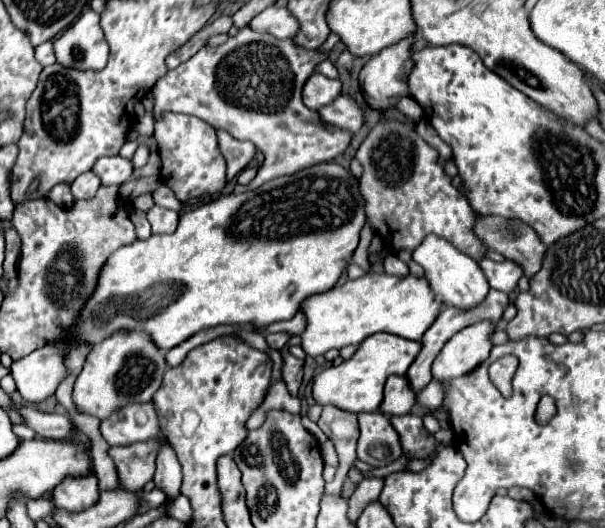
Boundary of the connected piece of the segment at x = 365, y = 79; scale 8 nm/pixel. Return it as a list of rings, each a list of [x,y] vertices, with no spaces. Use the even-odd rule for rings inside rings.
[[[408,35],[404,37],[402,41],[382,49],[380,53],[372,55],[370,61],[362,67],[360,71],[360,85],[362,85],[362,91],[364,91],[364,97],[368,101],[370,107],[378,109],[378,111],[384,111],[386,107],[390,107],[390,103],[398,103],[402,97],[408,95],[408,75],[414,67],[414,61],[412,61],[412,45],[416,43],[416,37],[414,35]]]

